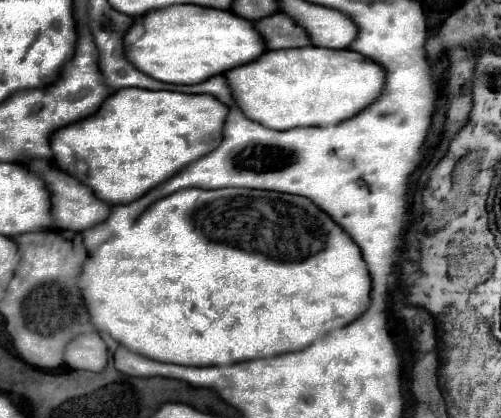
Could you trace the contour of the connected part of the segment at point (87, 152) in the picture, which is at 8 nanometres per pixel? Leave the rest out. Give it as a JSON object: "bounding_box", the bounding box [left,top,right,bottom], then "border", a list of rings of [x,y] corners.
{"bounding_box":[51,90,227,204],"border":[[[117,90],[111,94],[99,114],[93,114],[81,122],[65,126],[51,136],[51,148],[55,152],[55,162],[71,176],[79,178],[87,184],[95,196],[109,204],[127,204],[135,202],[139,194],[147,194],[159,186],[159,182],[183,170],[195,162],[195,158],[203,158],[223,142],[223,126],[227,118],[227,106],[209,94],[183,94],[183,92],[167,92],[167,90]]]}

